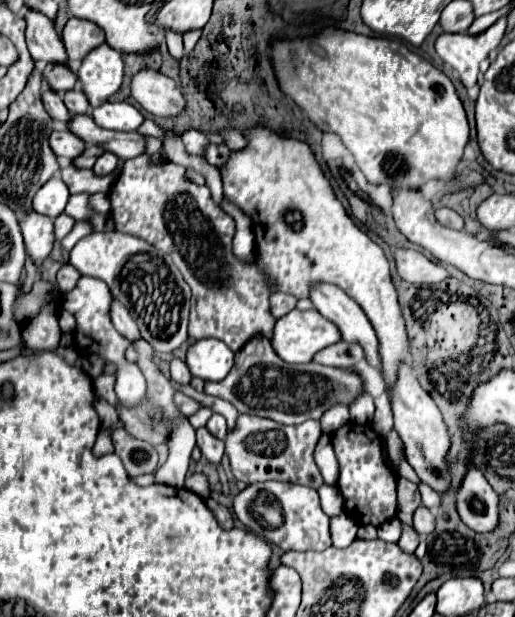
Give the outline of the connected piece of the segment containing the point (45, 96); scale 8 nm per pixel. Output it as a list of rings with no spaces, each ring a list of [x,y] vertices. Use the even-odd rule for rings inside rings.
[[[42,80],[42,84],[44,84],[44,88],[42,88],[42,102],[44,102],[44,106],[46,106],[46,112],[48,112],[54,120],[68,122],[68,120],[70,120],[70,114],[68,114],[66,106],[64,106],[60,94],[56,94],[54,90],[50,90],[50,88],[46,86],[46,80]]]

